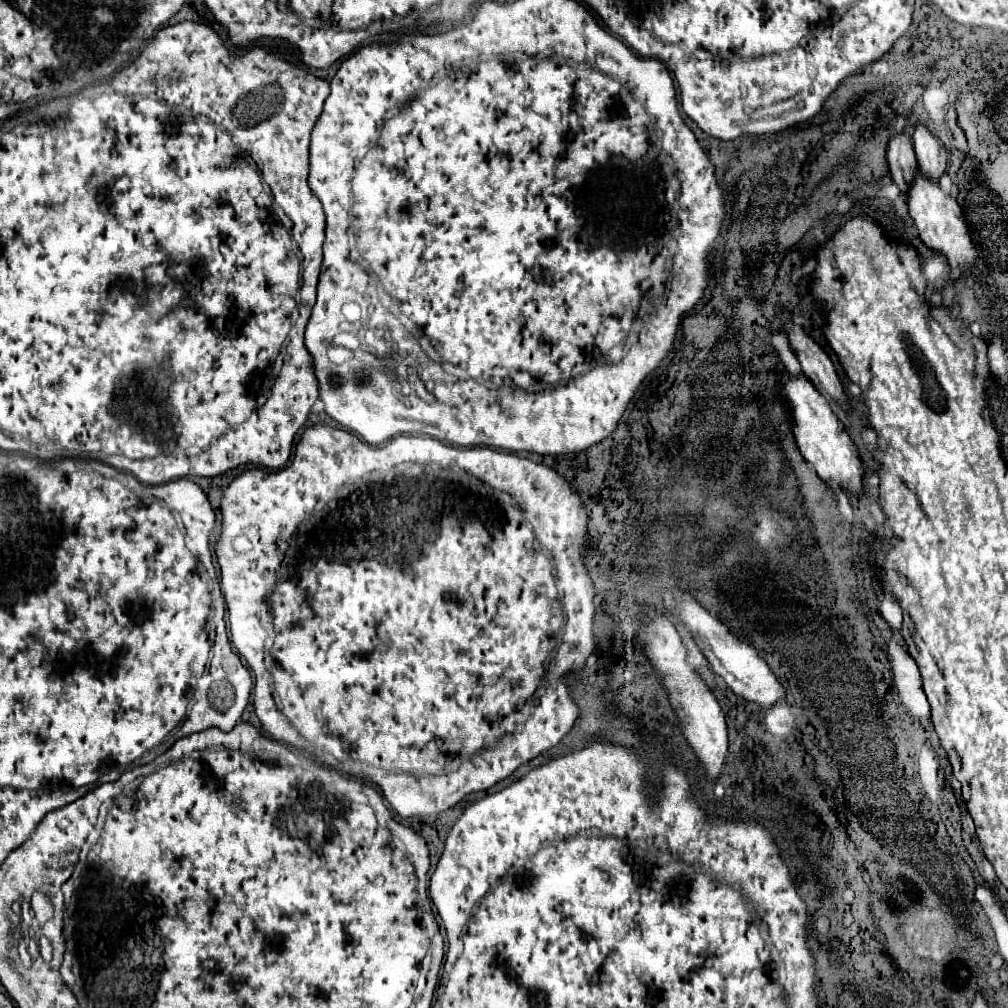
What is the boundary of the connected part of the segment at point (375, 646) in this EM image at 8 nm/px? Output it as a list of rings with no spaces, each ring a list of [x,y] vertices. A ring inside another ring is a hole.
[[[310,426],[310,428],[306,428],[306,432],[302,434],[302,438],[300,438],[298,444],[296,444],[294,458],[292,458],[292,462],[290,462],[288,466],[284,466],[284,468],[281,470],[278,469],[276,472],[268,472],[268,474],[260,474],[258,468],[248,468],[242,476],[238,476],[236,480],[230,482],[230,486],[228,486],[228,488],[224,490],[224,494],[222,494],[222,530],[220,530],[220,536],[216,538],[216,544],[214,544],[214,552],[216,552],[218,564],[220,564],[220,590],[222,590],[224,598],[226,598],[227,610],[230,612],[232,644],[236,646],[238,654],[248,662],[248,666],[250,666],[252,672],[254,672],[254,712],[256,712],[256,716],[258,716],[258,720],[260,720],[260,724],[262,724],[262,728],[265,730],[264,732],[274,738],[274,740],[286,742],[286,744],[296,746],[296,748],[308,748],[308,742],[310,742],[312,752],[318,752],[318,756],[322,756],[323,753],[325,754],[324,759],[317,759],[324,762],[324,765],[336,767],[340,771],[343,771],[341,773],[346,775],[360,776],[371,780],[368,782],[372,782],[379,787],[378,789],[384,794],[384,798],[388,800],[388,804],[396,810],[396,814],[398,814],[400,818],[440,814],[440,812],[452,808],[454,804],[458,804],[466,794],[492,788],[496,782],[508,778],[518,766],[522,766],[522,764],[526,764],[528,760],[536,758],[540,752],[554,748],[554,746],[570,732],[570,728],[574,726],[576,718],[580,716],[580,710],[576,708],[576,702],[574,702],[574,698],[570,696],[570,688],[564,684],[564,676],[566,676],[568,672],[580,672],[580,670],[584,670],[586,660],[588,660],[590,656],[596,654],[596,636],[594,636],[594,614],[596,614],[596,606],[594,606],[594,584],[592,584],[592,580],[590,580],[590,576],[588,576],[588,568],[586,568],[586,564],[584,564],[584,556],[586,556],[584,552],[588,550],[590,532],[588,532],[588,516],[586,516],[586,512],[582,510],[582,500],[580,500],[578,492],[576,492],[576,490],[568,484],[568,480],[564,480],[556,470],[552,470],[552,468],[548,468],[548,466],[544,466],[544,464],[536,464],[536,462],[532,462],[532,460],[528,460],[528,458],[517,456],[516,453],[498,451],[485,446],[454,446],[453,444],[446,444],[436,440],[435,445],[433,443],[432,447],[428,447],[426,444],[418,448],[416,447],[416,455],[420,455],[421,462],[417,462],[416,457],[406,457],[407,442],[410,443],[414,441],[415,437],[423,435],[432,438],[432,436],[428,436],[428,434],[398,434],[398,436],[392,436],[392,438],[388,438],[388,440],[384,440],[382,444],[370,444],[370,442],[366,442],[364,438],[358,438],[358,436],[354,436],[354,434],[346,432],[346,430],[340,430],[340,428],[332,428],[332,426]],[[282,556],[284,556],[284,594],[274,594],[274,592],[272,592],[272,584],[276,582],[276,572],[278,572],[278,568],[280,568]],[[268,638],[274,638],[274,644],[272,644],[272,650],[270,650],[270,658],[272,658],[272,662],[270,662],[270,674],[268,674],[268,670],[266,670],[266,666],[264,666],[264,642],[267,643]],[[460,702],[462,702],[462,704],[466,702],[468,708],[458,708]],[[348,744],[356,746],[358,749],[354,750],[355,752],[348,752]]]

